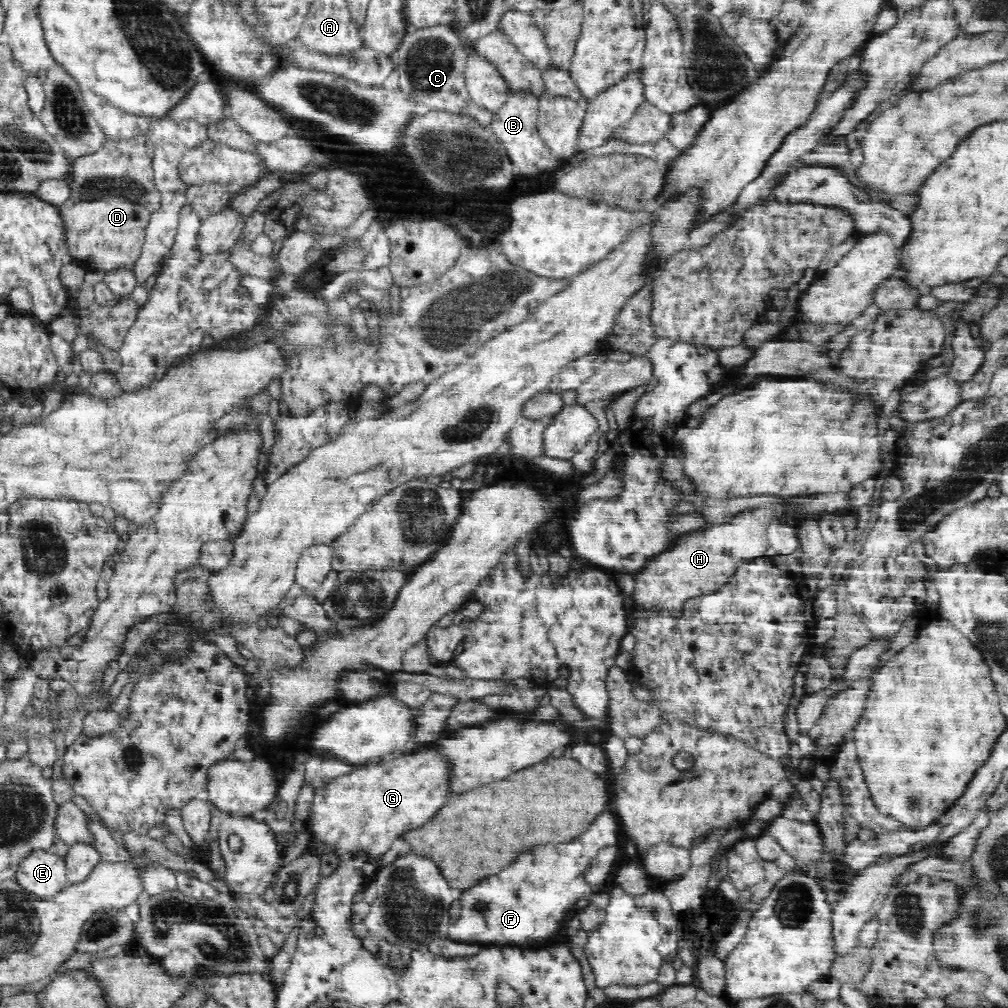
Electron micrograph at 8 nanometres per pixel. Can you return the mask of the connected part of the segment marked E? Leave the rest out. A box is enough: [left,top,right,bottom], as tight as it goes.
[15,849,69,898]

